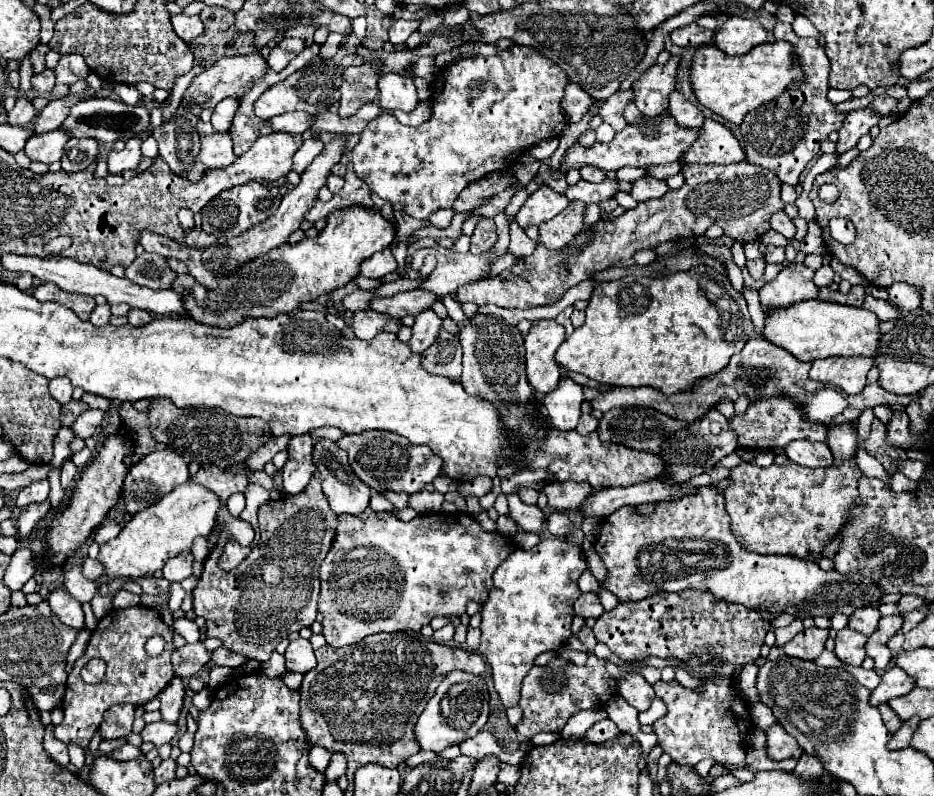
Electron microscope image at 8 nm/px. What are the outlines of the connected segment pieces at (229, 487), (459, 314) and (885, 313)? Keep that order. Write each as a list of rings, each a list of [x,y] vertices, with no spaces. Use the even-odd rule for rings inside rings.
[[[203,466],[193,476],[193,480],[201,486],[207,486],[215,494],[219,494],[219,498],[223,500],[223,510],[221,510],[221,516],[219,516],[221,522],[225,522],[225,516],[229,516],[229,512],[225,508],[227,498],[236,492],[244,492],[248,485],[245,474],[231,474],[231,472],[217,468],[217,466]]]
[[[445,296],[445,298],[443,298],[443,304],[445,304],[445,308],[447,308],[449,316],[451,316],[457,324],[459,324],[459,322],[463,322],[465,314],[463,314],[463,308],[461,308],[461,302],[459,302],[459,300],[453,300],[451,296]]]
[[[871,294],[865,296],[865,302],[863,302],[863,308],[875,312],[879,316],[879,320],[893,320],[893,318],[899,318],[899,310],[895,310],[889,302],[885,300],[875,300]]]

